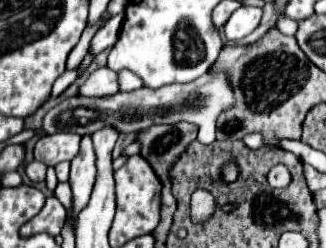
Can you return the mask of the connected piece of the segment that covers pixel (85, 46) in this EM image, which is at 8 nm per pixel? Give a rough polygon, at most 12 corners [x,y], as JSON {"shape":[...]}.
{"shape":[[99,22],[93,28],[85,28],[79,44],[71,50],[67,68],[77,70],[83,56],[89,50]]}

